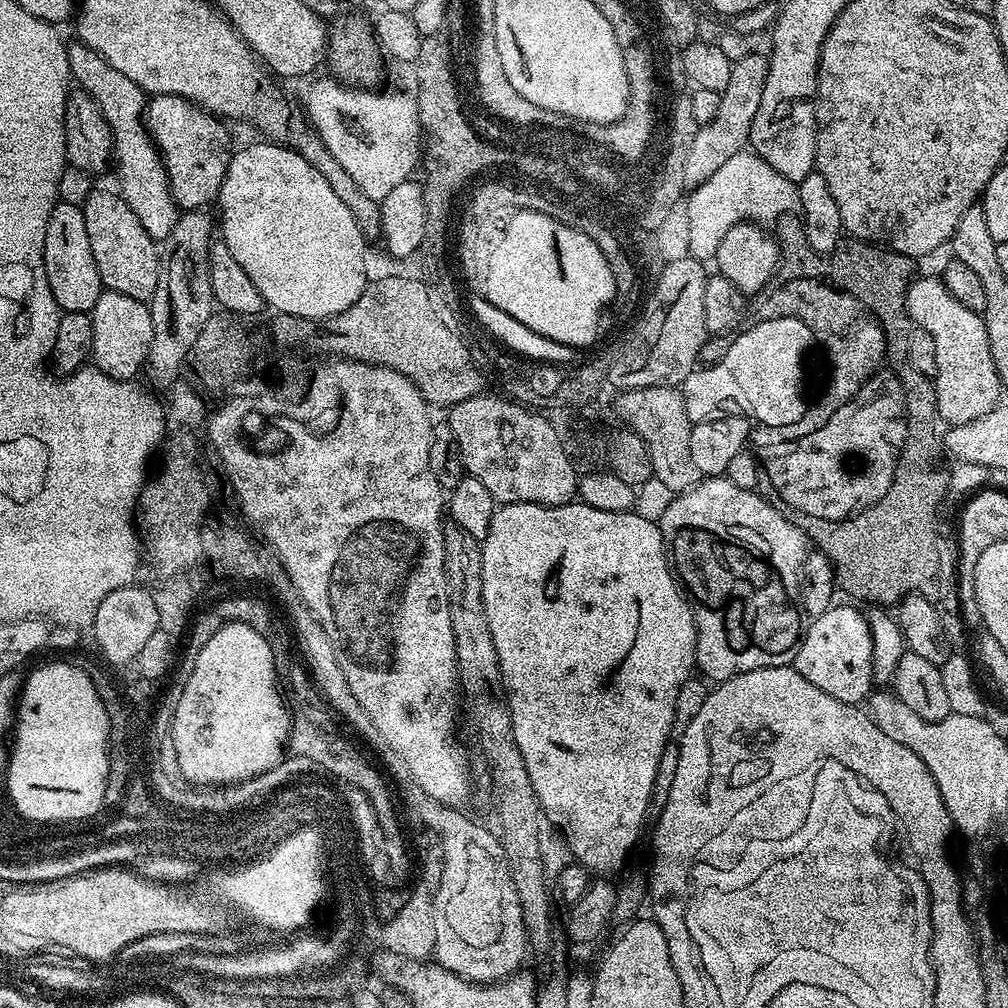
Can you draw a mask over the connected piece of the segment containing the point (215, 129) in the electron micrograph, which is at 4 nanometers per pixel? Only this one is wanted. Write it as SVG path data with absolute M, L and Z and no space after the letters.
M156 94L146 104L146 127L160 151L164 169L168 171L168 189L176 199L177 209L207 209L208 203L219 197L226 170L232 161L234 143L228 133L229 125L186 98Z

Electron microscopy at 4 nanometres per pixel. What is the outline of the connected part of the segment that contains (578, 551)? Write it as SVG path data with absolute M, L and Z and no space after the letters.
M573 502L563 504L562 506L502 504L497 507L494 518L490 522L490 530L480 545L480 553L482 554L482 602L486 606L486 622L490 622L490 634L494 638L494 650L498 650L498 662L502 670L504 694L508 701L510 718L514 726L514 738L518 742L518 750L522 754L522 762L526 762L526 774L530 774L530 786L534 786L534 794L538 798L538 802L542 806L549 824L552 825L553 829L559 830L562 833L562 840L566 848L566 843L568 843L568 848L572 851L571 859L592 874L616 872L623 866L624 859L628 856L628 851L635 846L636 839L640 836L640 827L644 824L644 814L650 810L654 778L658 769L659 758L662 756L663 747L666 746L673 735L671 732L674 732L674 725L676 723L676 719L674 718L676 695L681 686L693 675L696 668L696 614L694 609L688 604L688 597L685 596L683 588L676 583L676 578L672 575L668 562L668 554L664 551L659 523L647 521L646 518L640 517L635 510L630 512L611 512L610 510L598 510L594 506L583 502Z

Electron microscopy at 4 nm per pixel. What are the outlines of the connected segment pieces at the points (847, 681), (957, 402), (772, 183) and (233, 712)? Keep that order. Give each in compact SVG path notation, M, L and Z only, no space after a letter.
M848 604L830 606L803 629L794 667L806 682L826 690L838 702L859 705L873 691L872 635L867 615Z
M939 275L913 279L908 285L906 298L909 321L915 327L926 330L934 338L936 351L936 415L945 425L965 424L1002 403L1002 389L994 358L990 354L990 338L986 334L984 317L981 313L962 306L950 290L946 290Z
M751 150L734 154L710 178L706 178L686 196L686 223L688 226L687 255L701 262L715 257L718 242L726 235L730 226L741 222L775 222L782 214L795 209L798 204L798 188L762 157Z
M229 622L223 624L220 629L202 646L198 658L194 662L194 670L190 673L189 681L185 683L182 694L176 697L176 706L172 714L172 737L174 738L174 754L180 755L180 768L188 772L188 776L205 780L236 780L236 776L248 776L248 771L260 772L260 768L268 768L272 760L276 760L276 752L280 752L280 740L290 730L290 708L282 695L282 689L276 679L276 667L274 666L274 654L262 634L250 624L237 624Z

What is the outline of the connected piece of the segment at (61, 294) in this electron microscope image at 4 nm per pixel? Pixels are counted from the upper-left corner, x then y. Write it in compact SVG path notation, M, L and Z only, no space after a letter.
M57 202L50 210L50 222L46 222L44 265L46 266L46 278L50 286L50 294L54 294L54 302L60 307L61 313L91 313L93 306L96 305L100 297L102 285L98 266L94 266L94 254L90 251L90 237L86 235L86 218L81 205Z

